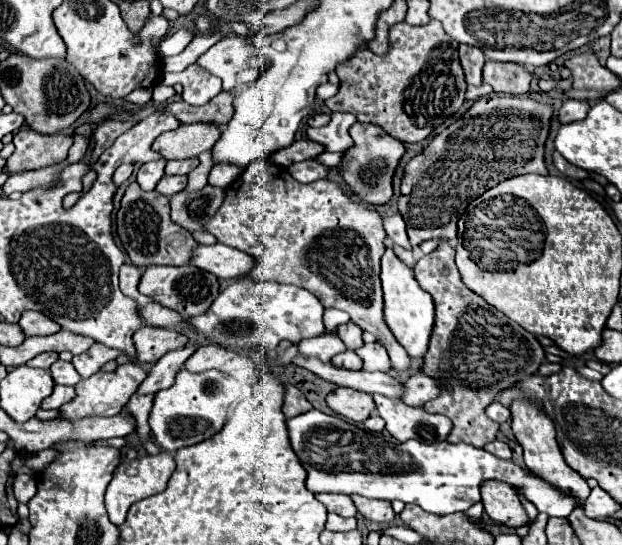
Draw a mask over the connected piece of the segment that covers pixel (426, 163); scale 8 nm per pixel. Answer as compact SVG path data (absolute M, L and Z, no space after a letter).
M481 97L461 115L459 121L437 133L431 143L419 155L415 155L403 169L401 195L397 199L397 205L399 213L403 215L403 221L407 223L411 247L417 249L427 239L455 239L457 221L465 213L467 205L497 183L525 173L547 175L545 141L549 135L551 117L553 107L537 101L527 101L527 97Z

